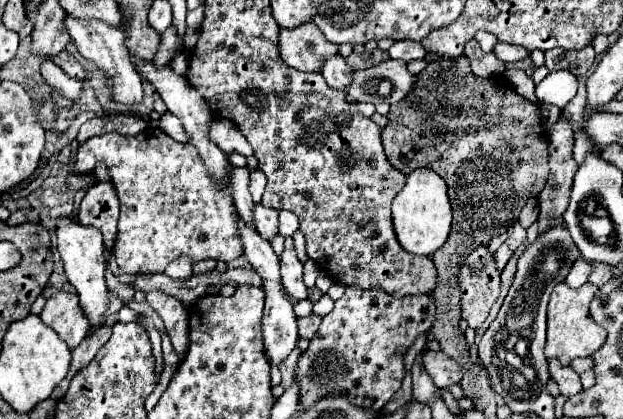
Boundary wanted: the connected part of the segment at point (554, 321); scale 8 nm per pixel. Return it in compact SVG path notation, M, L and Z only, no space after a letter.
M559 283L553 289L547 307L547 345L545 345L547 361L557 359L561 361L561 365L569 365L577 357L593 355L603 345L607 333L589 317L589 303L597 291L599 287L591 283L585 283L579 289L571 289L565 283Z

